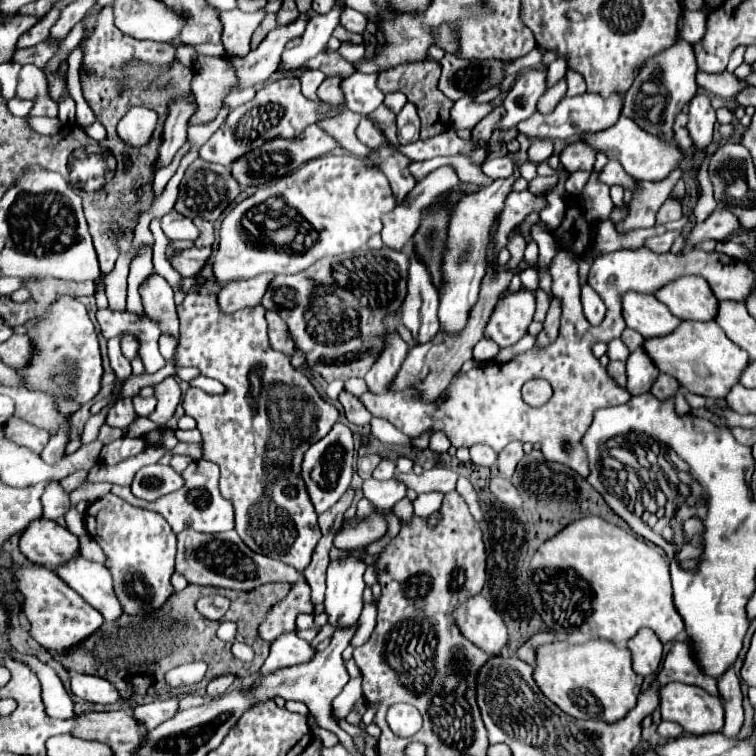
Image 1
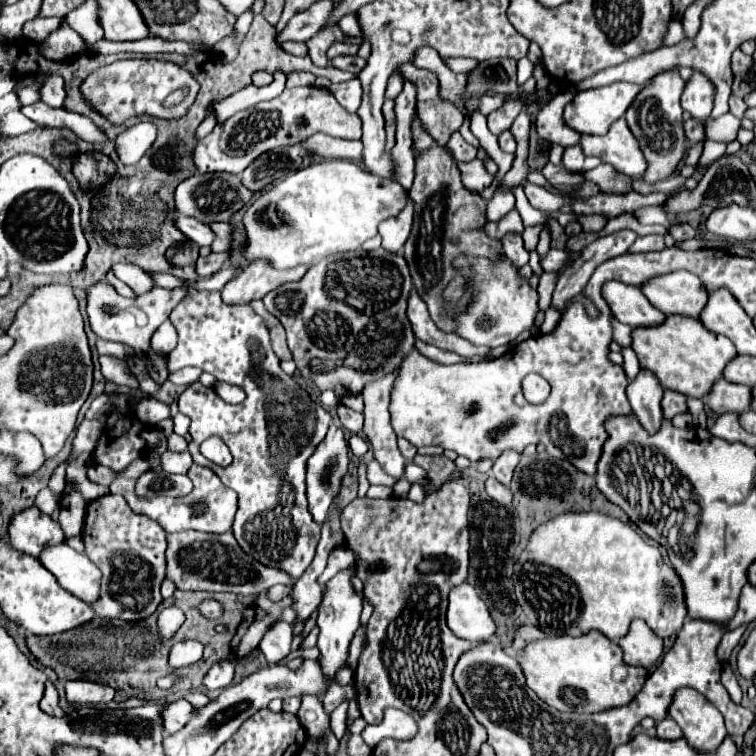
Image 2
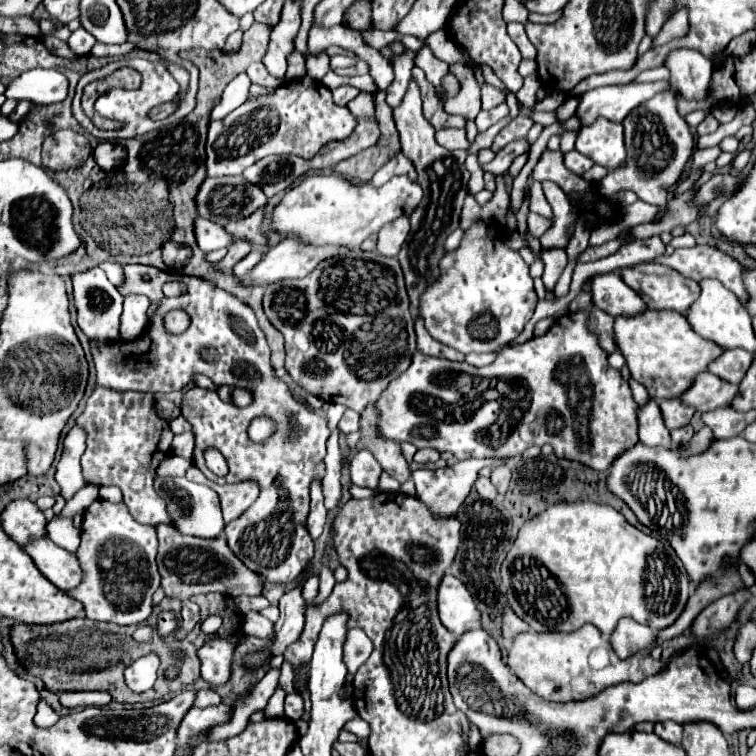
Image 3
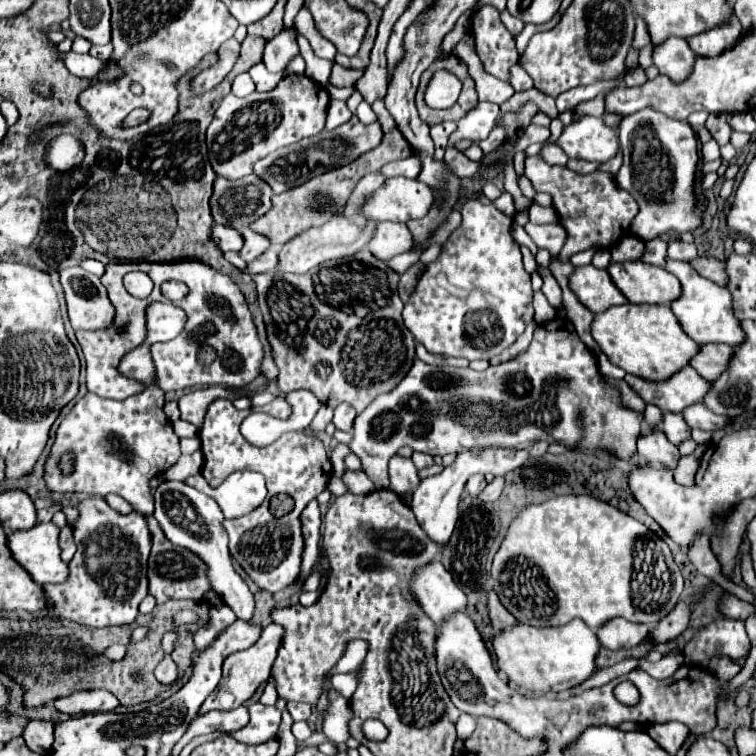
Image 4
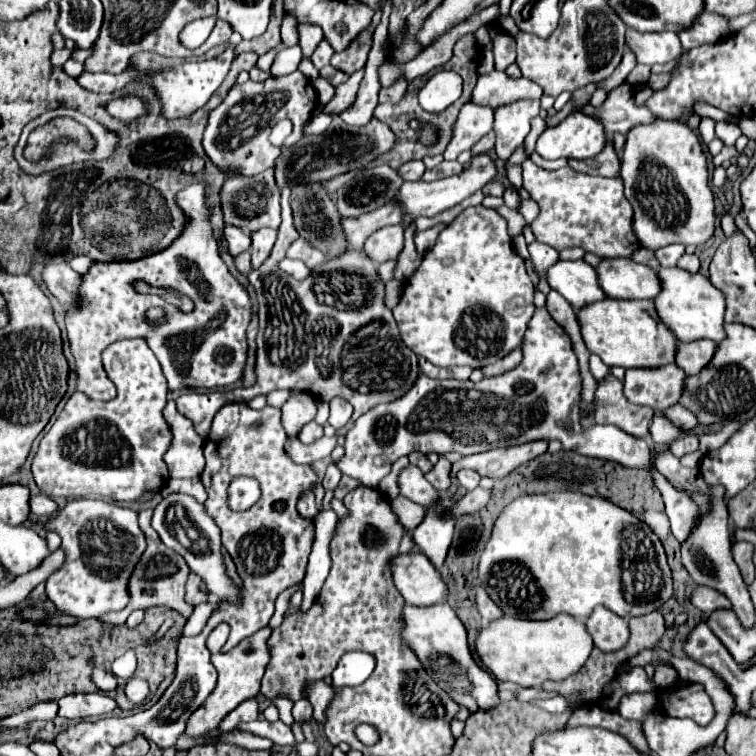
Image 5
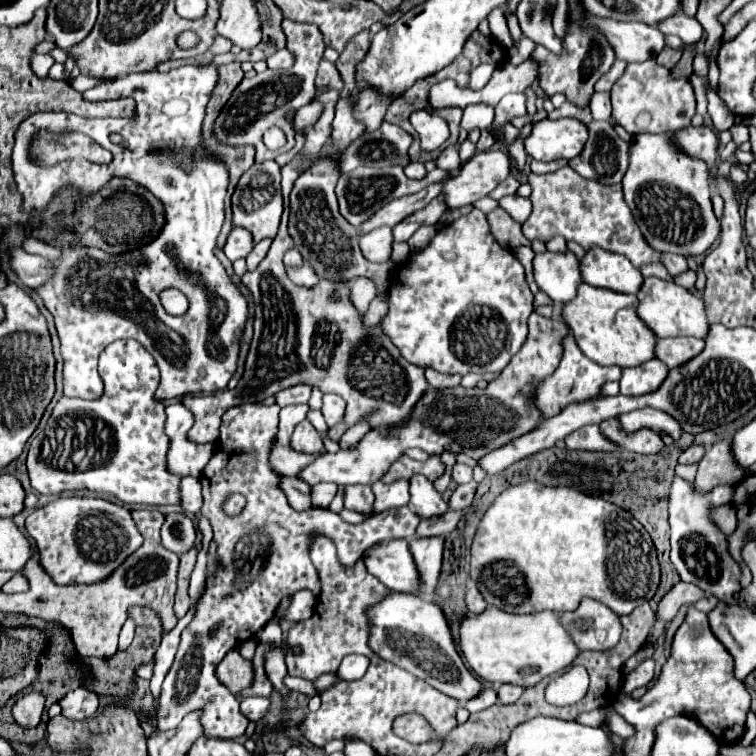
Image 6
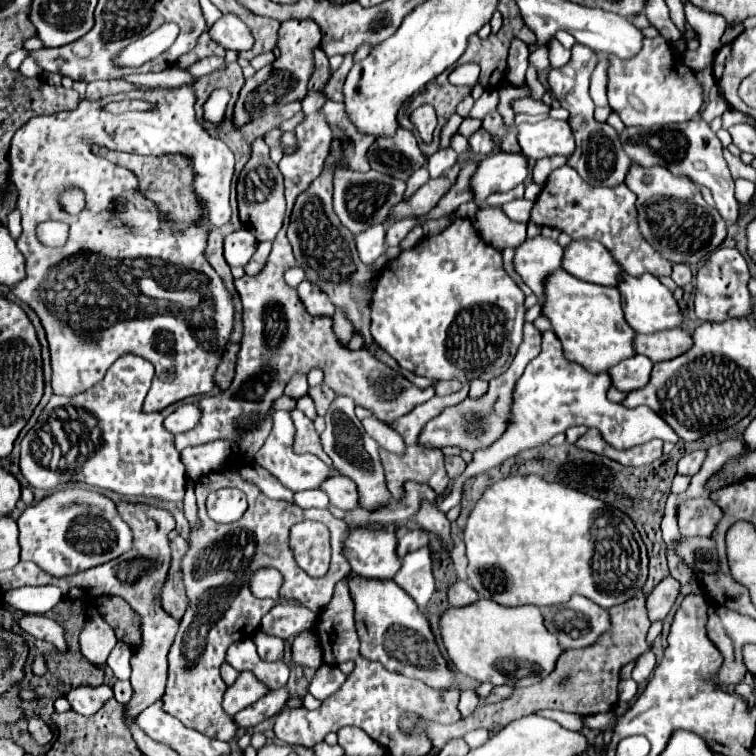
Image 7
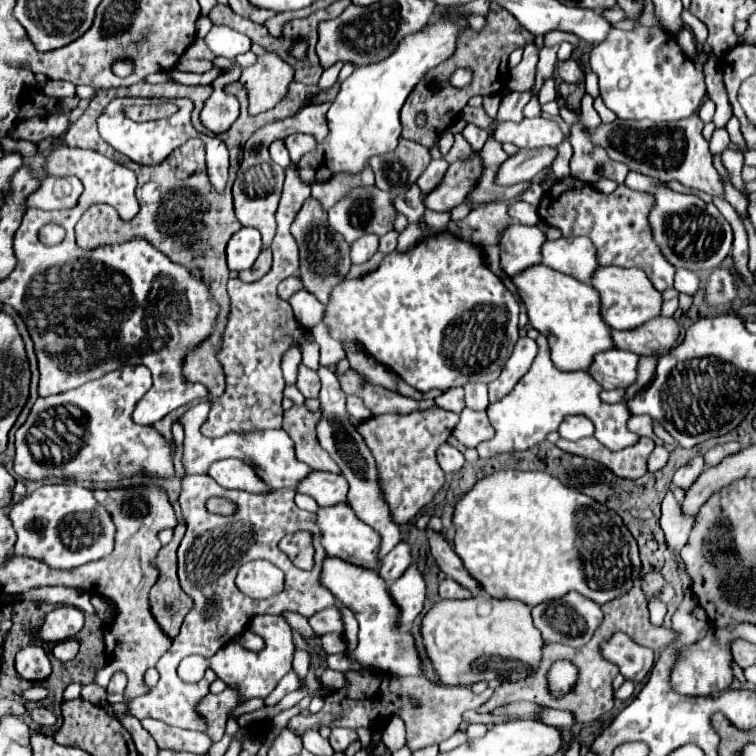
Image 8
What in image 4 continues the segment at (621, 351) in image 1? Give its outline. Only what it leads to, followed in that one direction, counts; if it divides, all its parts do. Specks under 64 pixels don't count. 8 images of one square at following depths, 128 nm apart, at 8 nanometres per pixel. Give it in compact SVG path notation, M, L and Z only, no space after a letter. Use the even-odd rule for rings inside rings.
M646 404L644 418L646 418L646 424L648 424L648 426L658 426L658 424L660 424L660 420L662 420L662 410L660 410L658 406Z

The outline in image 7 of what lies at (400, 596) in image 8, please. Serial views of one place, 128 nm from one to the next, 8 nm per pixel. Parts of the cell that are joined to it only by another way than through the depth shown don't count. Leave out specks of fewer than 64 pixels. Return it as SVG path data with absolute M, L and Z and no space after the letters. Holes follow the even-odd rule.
M424 546L420 550L414 550L412 554L404 556L402 568L396 574L394 582L408 590L408 594L414 598L414 602L424 608L434 592L434 576L432 576L432 556L430 548Z

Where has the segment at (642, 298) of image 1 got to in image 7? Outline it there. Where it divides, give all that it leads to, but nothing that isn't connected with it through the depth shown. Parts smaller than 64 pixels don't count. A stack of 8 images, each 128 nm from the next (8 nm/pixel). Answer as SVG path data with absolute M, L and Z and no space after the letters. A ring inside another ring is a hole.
M528 238L522 246L516 248L514 266L524 282L532 288L538 300L544 298L544 282L548 274L562 270L564 248L550 238Z

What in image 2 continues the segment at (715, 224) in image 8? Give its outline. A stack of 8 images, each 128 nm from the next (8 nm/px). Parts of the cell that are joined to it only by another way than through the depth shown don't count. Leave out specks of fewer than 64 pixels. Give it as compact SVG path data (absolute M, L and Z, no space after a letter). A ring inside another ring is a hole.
M676 68L668 72L660 72L644 86L644 90L640 90L640 94L632 100L632 106L624 114L632 134L638 138L640 148L650 164L646 174L642 176L648 182L658 182L662 178L668 178L684 156L684 150L686 150L684 148L686 136L682 128L684 110L680 106L680 94L684 92L684 86L686 86L686 80L680 78Z

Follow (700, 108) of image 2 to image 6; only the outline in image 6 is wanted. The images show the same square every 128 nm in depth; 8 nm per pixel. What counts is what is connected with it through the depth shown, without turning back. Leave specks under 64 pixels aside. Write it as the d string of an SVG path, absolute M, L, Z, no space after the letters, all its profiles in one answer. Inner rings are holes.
M584 14L582 24L592 24L604 32L616 52L616 58L626 62L646 62L666 48L666 36L658 28L644 26L642 22L616 22Z

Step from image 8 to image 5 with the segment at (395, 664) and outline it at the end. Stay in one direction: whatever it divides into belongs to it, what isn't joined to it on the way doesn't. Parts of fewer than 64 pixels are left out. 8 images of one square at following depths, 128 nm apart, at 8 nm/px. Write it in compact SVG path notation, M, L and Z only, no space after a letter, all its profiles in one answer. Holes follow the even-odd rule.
M436 604L430 608L416 608L404 606L404 640L414 648L418 658L422 660L426 672L444 688L454 702L468 708L470 712L476 710L490 710L498 704L498 684L494 676L478 666L468 646L468 632L456 612L448 604Z

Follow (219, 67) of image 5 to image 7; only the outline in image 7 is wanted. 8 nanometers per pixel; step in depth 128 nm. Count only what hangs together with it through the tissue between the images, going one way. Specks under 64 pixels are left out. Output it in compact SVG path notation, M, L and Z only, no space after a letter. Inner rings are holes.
M186 84L186 86L180 86L180 88L138 88L138 90L130 90L130 92L120 92L116 94L120 98L138 98L138 100L146 100L152 104L150 110L144 110L144 112L126 112L126 114L108 114L102 110L104 104L108 104L108 98L104 100L94 100L94 102L88 102L86 98L78 104L78 108L74 110L66 110L66 112L58 112L58 114L50 114L50 116L34 116L32 120L28 120L12 138L12 146L10 146L10 164L12 164L12 170L10 170L10 180L14 182L16 190L18 190L18 200L16 200L16 208L22 216L22 236L18 238L18 250L26 256L26 278L24 282L18 282L12 286L14 294L30 304L36 314L40 316L44 328L46 328L46 338L48 338L48 344L50 344L50 354L52 354L52 388L54 388L54 394L62 394L62 396L72 396L72 394L80 394L82 390L90 390L96 382L100 382L101 378L104 378L106 370L110 368L110 364L124 352L128 350L140 350L140 356L150 360L156 368L156 376L154 376L154 382L152 382L152 388L148 392L148 398L144 402L144 412L160 412L164 410L166 406L178 402L178 400L184 400L190 396L196 396L196 394L210 394L216 384L214 384L214 372L216 372L216 366L220 364L220 358L226 350L226 344L228 344L228 338L232 334L232 326L234 326L234 300L232 296L228 294L222 278L216 274L216 270L210 266L208 258L204 256L204 250L206 250L206 242L208 242L208 234L212 228L220 228L224 226L228 220L230 220L230 202L228 202L228 196L230 196L230 182L232 182L232 176L234 176L234 154L232 150L220 140L220 138L212 138L206 128L202 124L198 124L196 120L196 110L194 110L194 104L196 104L196 94L194 94L194 88L192 84ZM90 140L90 142L88 142ZM98 144L98 146L104 146L108 150L117 150L120 152L128 152L128 154L182 154L186 158L190 158L192 162L192 170L194 170L194 192L196 196L200 198L200 202L204 204L206 208L206 218L204 218L204 224L196 224L196 226L188 226L184 230L176 230L172 228L172 222L166 218L162 218L158 206L148 200L144 194L140 194L140 188L138 188L138 180L136 176L128 170L128 168L120 168L116 164L110 164L108 160L104 158L96 158L90 148ZM68 188L78 188L84 192L84 200L86 200L86 206L82 208L82 212L78 214L68 214L62 204L60 204L60 194ZM116 204L118 206L124 206L122 212L116 212ZM44 220L58 220L58 222L66 222L70 226L68 230L68 240L64 246L58 246L58 248L50 248L50 246L44 246L38 238L36 238L36 226L42 224ZM188 310L190 316L188 318L182 318L178 316L180 312Z

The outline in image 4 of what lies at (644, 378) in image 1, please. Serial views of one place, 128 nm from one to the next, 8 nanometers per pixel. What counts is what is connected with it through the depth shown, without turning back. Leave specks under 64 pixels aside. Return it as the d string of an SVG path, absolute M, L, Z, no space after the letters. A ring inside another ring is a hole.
M656 426L656 428L646 428L644 434L638 438L638 458L654 464L660 462L668 468L676 468L680 452L678 446L668 442L662 428Z

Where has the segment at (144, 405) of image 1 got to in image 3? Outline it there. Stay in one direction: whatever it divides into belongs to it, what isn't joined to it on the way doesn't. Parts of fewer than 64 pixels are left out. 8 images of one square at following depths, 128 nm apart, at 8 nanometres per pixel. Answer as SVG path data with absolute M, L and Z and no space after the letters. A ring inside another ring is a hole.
M168 398L156 400L156 402L154 402L154 410L156 410L156 414L158 414L160 418L164 418L164 420L174 420L176 416L180 416L180 408L178 408L172 400L168 400Z

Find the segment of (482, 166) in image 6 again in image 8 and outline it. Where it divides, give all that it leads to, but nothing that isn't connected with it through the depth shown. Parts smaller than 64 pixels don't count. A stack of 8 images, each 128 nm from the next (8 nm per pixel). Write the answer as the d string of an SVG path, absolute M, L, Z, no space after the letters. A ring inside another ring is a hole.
M536 148L536 150L518 150L514 156L508 156L496 172L496 184L512 186L518 182L532 180L538 172L544 172L552 166L556 148Z

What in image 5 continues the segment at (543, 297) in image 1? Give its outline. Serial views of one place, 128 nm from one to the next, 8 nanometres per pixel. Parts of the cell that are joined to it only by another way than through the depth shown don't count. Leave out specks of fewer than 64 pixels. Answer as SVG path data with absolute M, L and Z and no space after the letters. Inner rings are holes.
M530 158L522 162L524 188L540 206L540 216L530 224L536 240L550 244L558 252L580 246L600 258L628 258L640 244L632 230L632 206L624 198L622 178L590 176L572 170L542 170Z

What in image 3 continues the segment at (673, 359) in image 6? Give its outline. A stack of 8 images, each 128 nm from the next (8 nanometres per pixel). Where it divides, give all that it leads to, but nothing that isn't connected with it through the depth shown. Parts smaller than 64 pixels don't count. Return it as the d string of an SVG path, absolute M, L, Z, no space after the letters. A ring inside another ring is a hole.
M740 348L724 350L724 354L720 358L716 358L712 362L712 366L708 366L708 372L724 378L726 382L740 384L748 366L752 366L752 358L754 358L752 352L746 352Z

